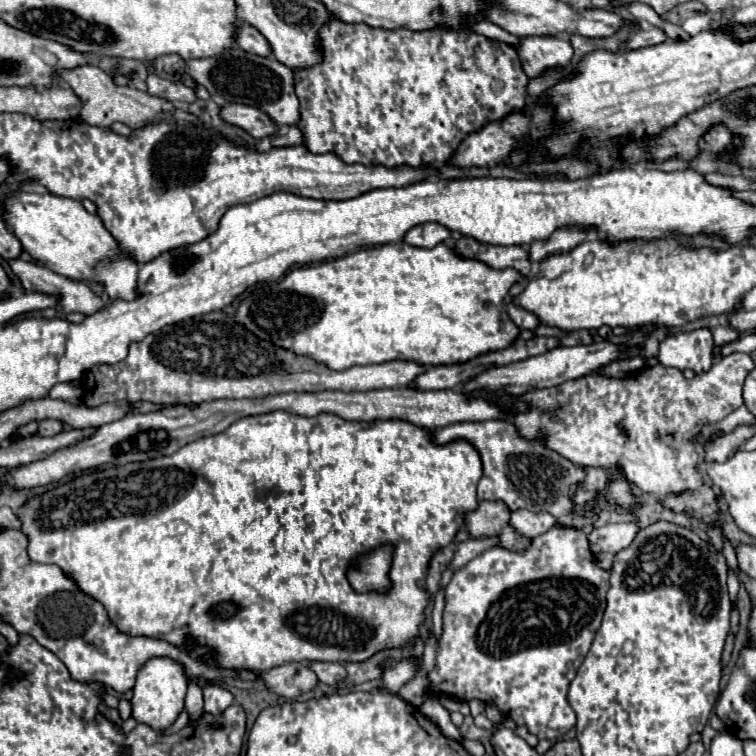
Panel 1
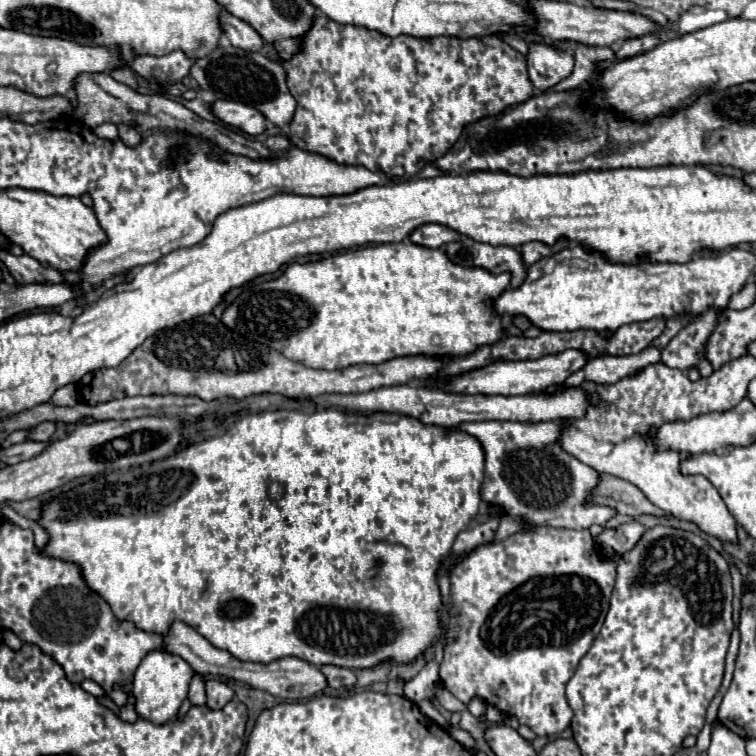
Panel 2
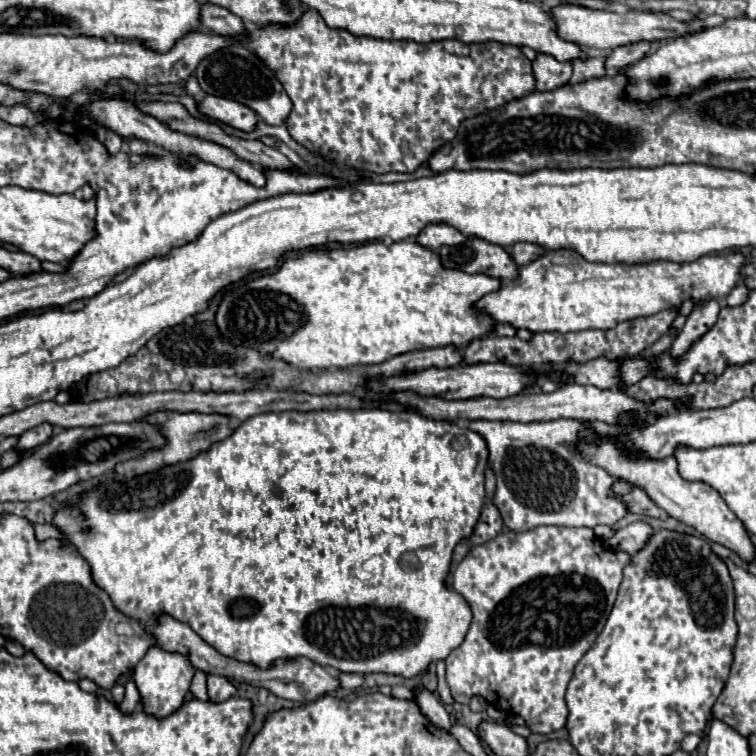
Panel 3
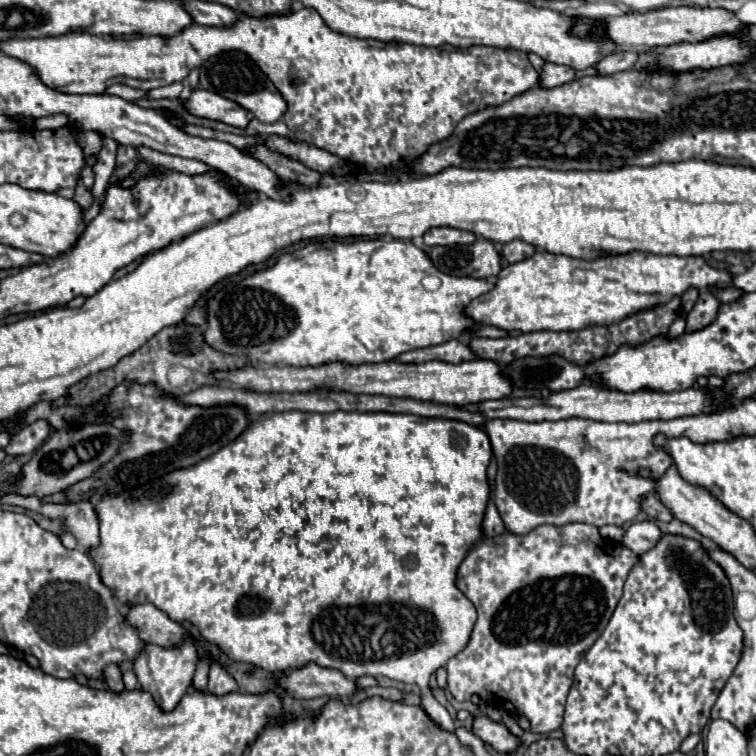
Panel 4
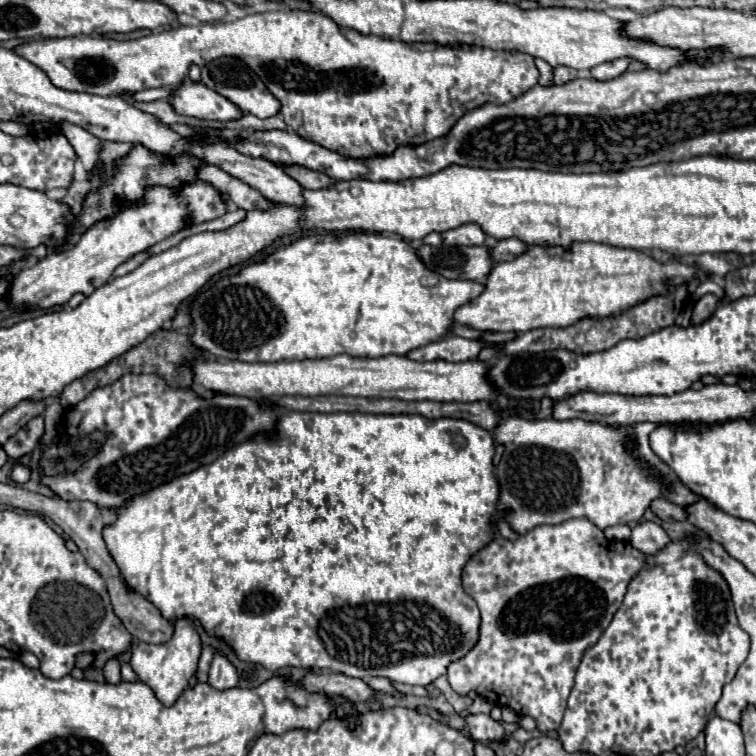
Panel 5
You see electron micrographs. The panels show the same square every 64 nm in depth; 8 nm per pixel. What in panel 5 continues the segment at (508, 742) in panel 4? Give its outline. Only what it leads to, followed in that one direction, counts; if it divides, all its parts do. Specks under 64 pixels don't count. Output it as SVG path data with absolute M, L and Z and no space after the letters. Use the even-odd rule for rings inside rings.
M468 714L464 716L468 732L478 742L490 742L490 740L502 740L504 728L500 722L492 720L488 714Z

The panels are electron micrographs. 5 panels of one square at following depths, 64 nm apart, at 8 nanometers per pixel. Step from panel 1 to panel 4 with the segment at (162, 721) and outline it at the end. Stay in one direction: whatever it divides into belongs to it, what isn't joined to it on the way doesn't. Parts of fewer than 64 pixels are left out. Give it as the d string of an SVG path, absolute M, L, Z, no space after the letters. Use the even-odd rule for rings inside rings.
M186 634L182 646L174 646L174 648L144 644L144 648L134 660L134 672L138 676L140 688L148 690L162 710L172 710L180 702L180 698L186 694L188 686L192 684L196 664L198 664L198 648L192 636Z

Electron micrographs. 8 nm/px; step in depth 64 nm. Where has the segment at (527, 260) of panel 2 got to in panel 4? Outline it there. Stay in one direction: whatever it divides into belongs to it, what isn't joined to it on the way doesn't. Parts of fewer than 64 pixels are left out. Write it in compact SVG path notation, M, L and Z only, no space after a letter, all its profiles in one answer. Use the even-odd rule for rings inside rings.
M512 240L512 242L508 242L508 244L502 246L500 256L502 256L504 262L512 264L512 262L520 262L520 260L532 256L534 252L536 252L536 250L534 250L530 244L526 244L526 242L522 242L522 240Z

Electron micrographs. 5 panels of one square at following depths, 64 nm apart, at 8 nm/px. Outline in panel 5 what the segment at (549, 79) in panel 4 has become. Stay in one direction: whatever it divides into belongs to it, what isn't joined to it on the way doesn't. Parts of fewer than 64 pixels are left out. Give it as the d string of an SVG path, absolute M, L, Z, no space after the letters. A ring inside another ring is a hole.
M566 66L554 68L554 84L566 84L566 82L576 80L576 78L578 78L578 72L572 68L566 68Z

